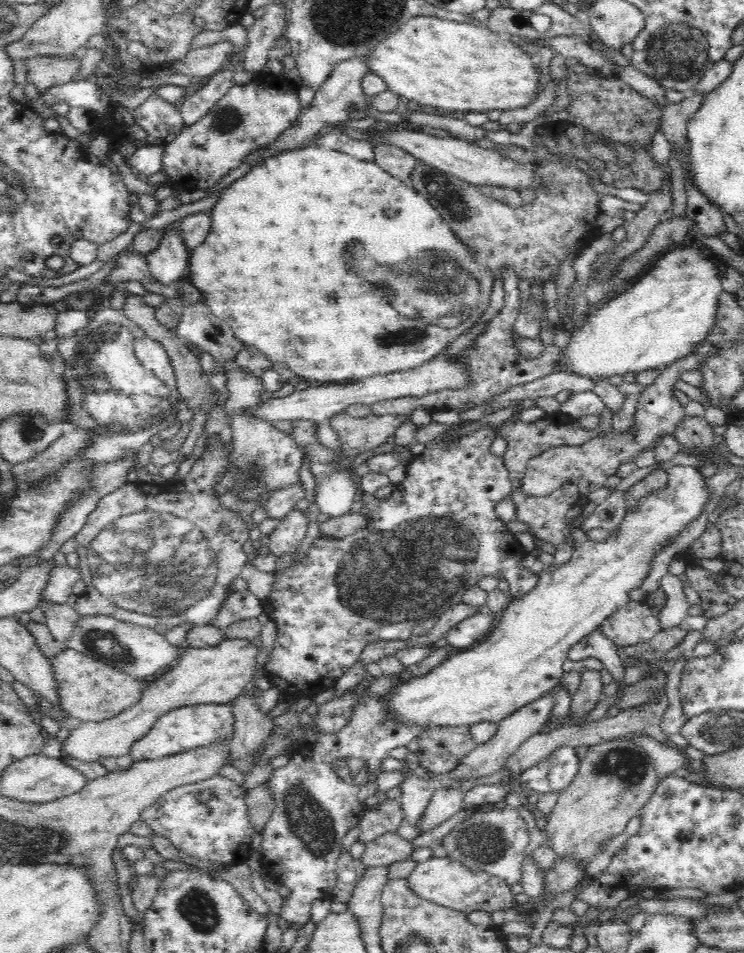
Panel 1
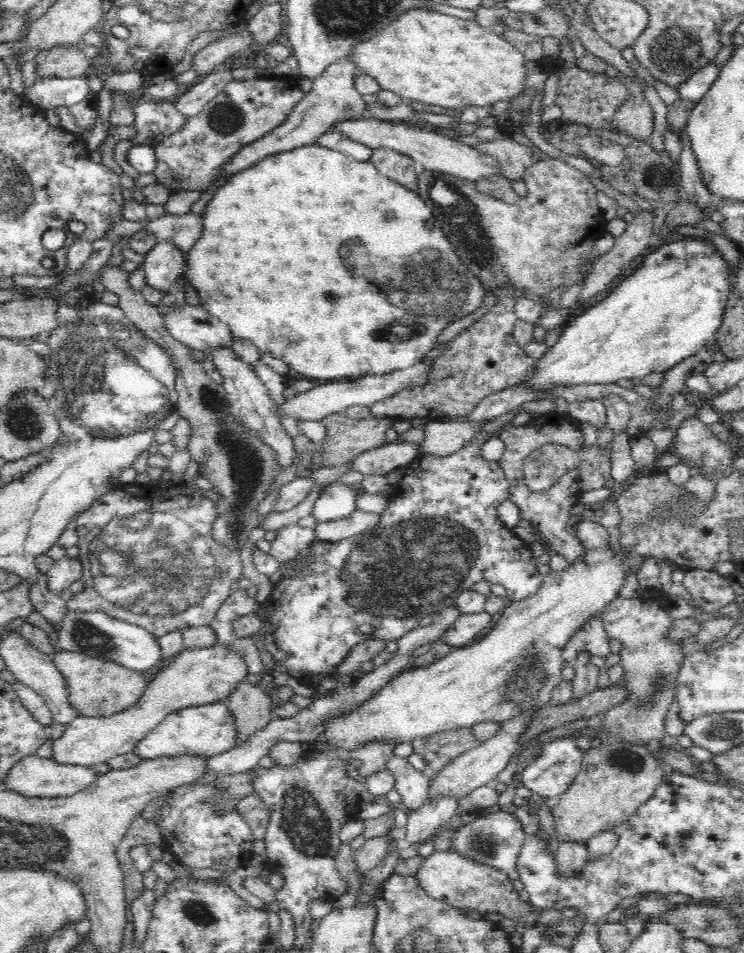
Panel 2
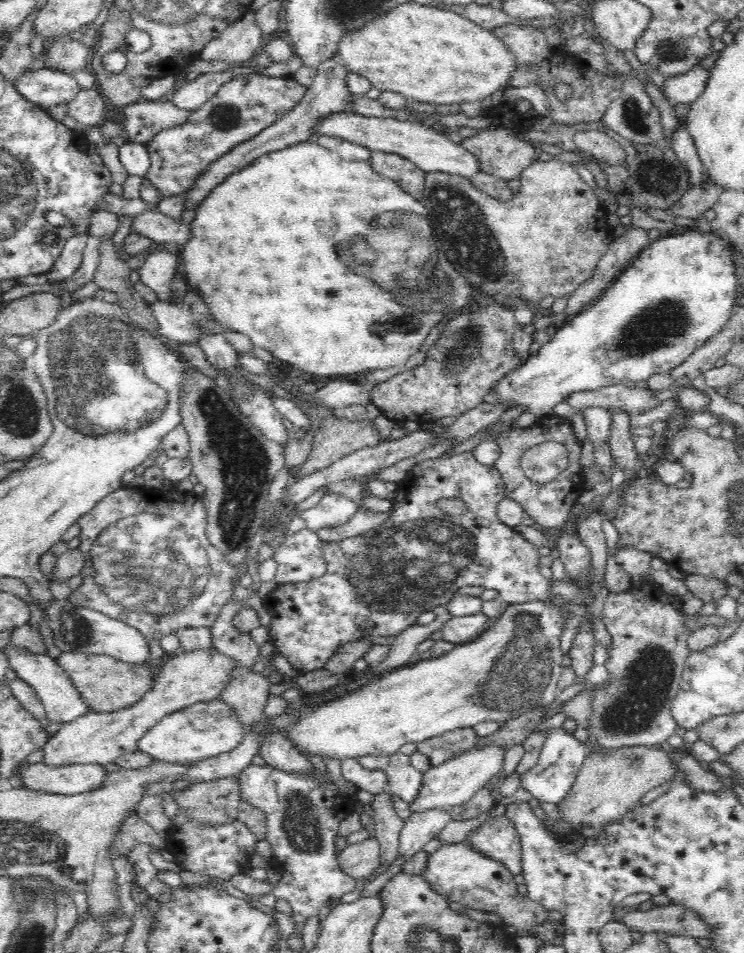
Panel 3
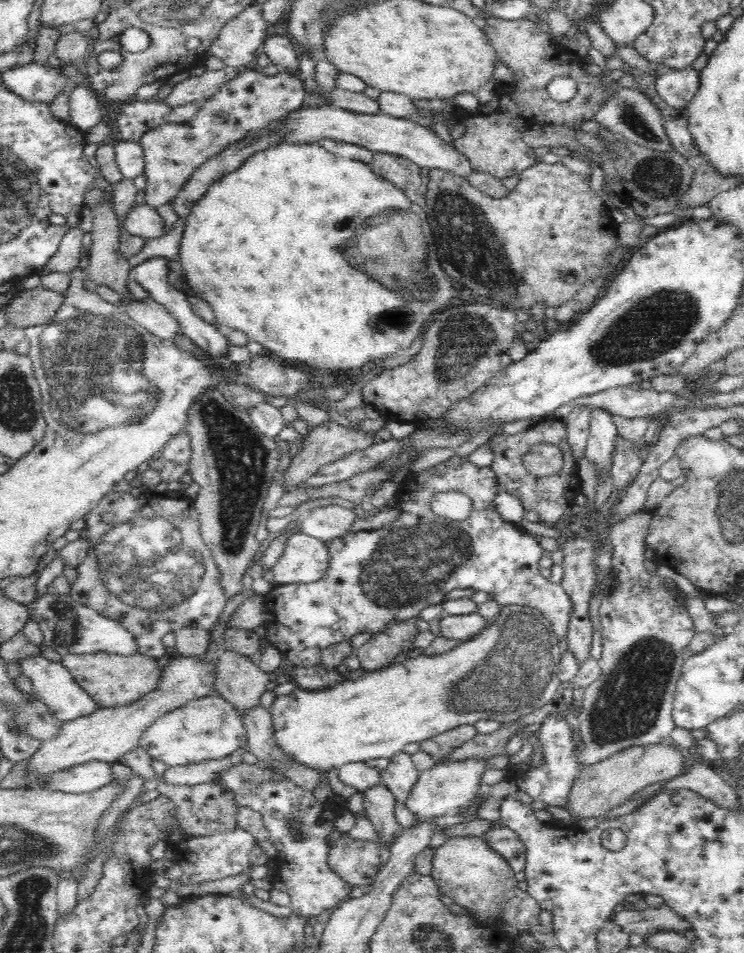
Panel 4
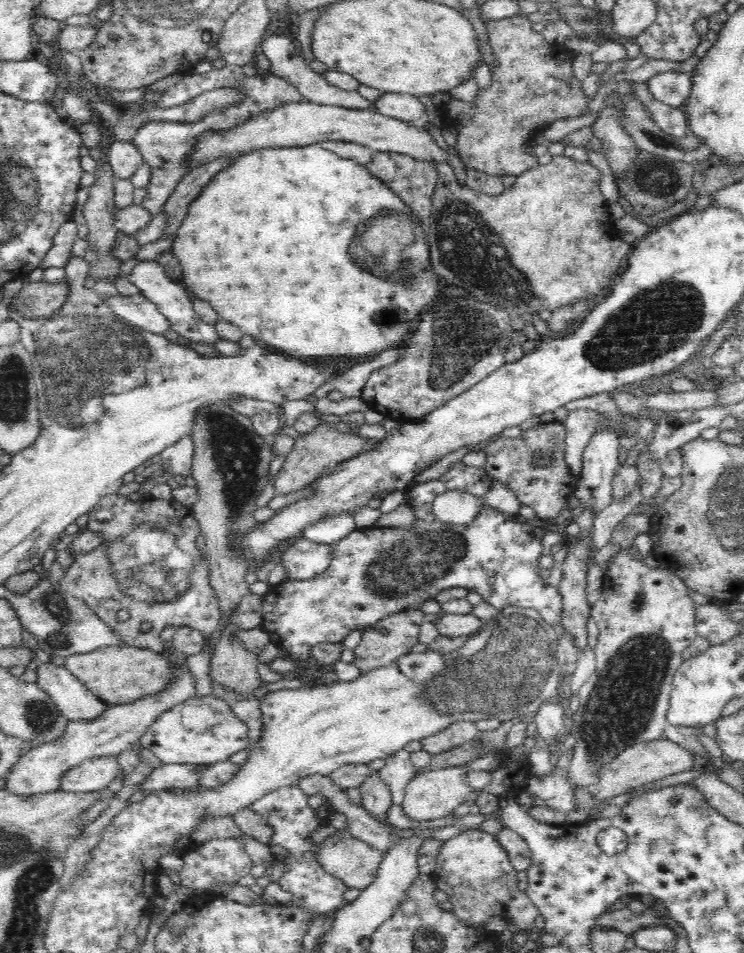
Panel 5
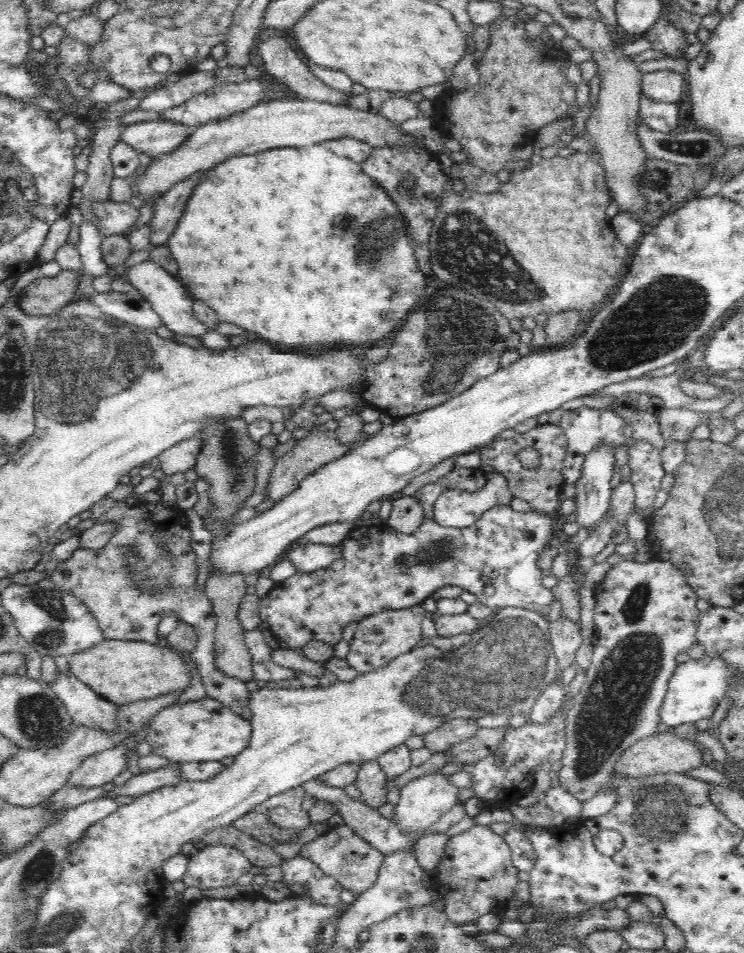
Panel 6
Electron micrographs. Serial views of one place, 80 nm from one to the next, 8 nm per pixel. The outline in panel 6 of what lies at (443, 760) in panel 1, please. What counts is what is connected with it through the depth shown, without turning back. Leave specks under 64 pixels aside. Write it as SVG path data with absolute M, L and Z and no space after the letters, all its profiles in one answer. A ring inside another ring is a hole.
M458 717L444 722L435 731L424 735L425 747L433 753L445 752L454 744L475 736L479 730L477 719Z

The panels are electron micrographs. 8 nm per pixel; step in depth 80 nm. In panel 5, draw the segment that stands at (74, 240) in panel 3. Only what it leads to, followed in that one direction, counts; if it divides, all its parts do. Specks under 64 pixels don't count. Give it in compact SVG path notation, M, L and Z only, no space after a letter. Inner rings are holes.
M75 221L60 224L55 236L52 236L52 248L49 249L39 268L44 271L50 267L66 267L68 260L71 258L72 244L74 244L77 234Z

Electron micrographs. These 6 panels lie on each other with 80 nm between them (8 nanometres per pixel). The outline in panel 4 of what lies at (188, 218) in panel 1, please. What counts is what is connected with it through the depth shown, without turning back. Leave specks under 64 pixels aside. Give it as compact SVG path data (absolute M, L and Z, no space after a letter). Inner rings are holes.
M143 204L134 205L132 210L119 222L128 234L154 239L162 236L162 219L156 209Z

